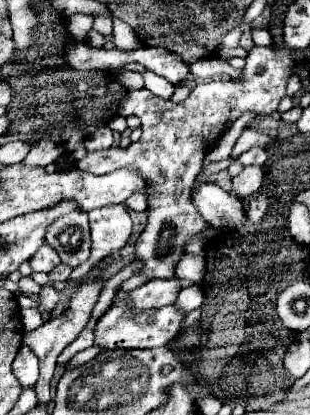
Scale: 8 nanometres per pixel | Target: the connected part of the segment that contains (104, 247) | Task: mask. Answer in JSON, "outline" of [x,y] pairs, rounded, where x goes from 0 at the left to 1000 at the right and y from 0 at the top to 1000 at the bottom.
{"outline":[[[345,494],[287,508],[294,542],[294,614],[287,624],[235,648],[223,675],[258,680],[326,619],[377,610],[423,566],[423,523],[403,494]]]}

